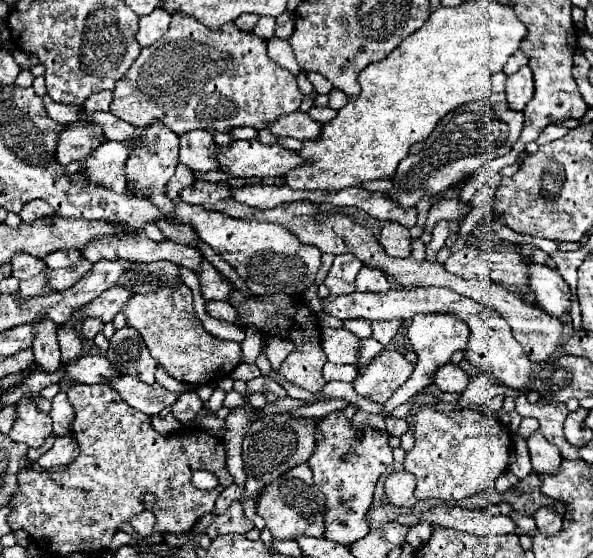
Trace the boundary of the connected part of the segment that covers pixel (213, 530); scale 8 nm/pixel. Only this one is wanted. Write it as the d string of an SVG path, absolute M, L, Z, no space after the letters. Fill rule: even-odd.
M240 500L238 502L232 502L232 506L222 514L222 516L214 516L212 524L206 528L206 534L210 538L216 538L216 536L222 536L222 534L230 534L230 532L236 532L236 534L246 534L248 530L252 530L252 522L244 516L242 512L242 504Z

